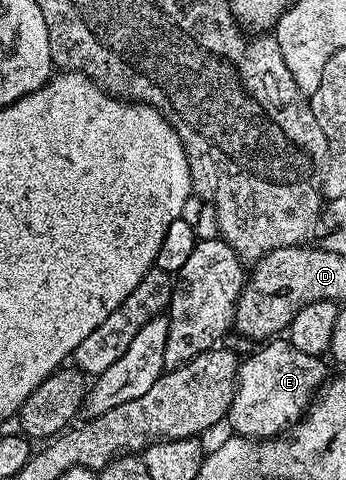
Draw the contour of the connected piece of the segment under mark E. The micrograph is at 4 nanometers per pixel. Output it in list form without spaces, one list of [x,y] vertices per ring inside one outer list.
[[[278,337],[273,341],[266,341],[255,355],[241,360],[238,369],[238,384],[236,393],[232,397],[228,424],[235,436],[244,439],[273,439],[275,435],[281,435],[288,427],[294,426],[305,414],[307,408],[313,402],[314,396],[327,382],[330,372],[321,356],[310,355],[296,349],[285,338]]]

